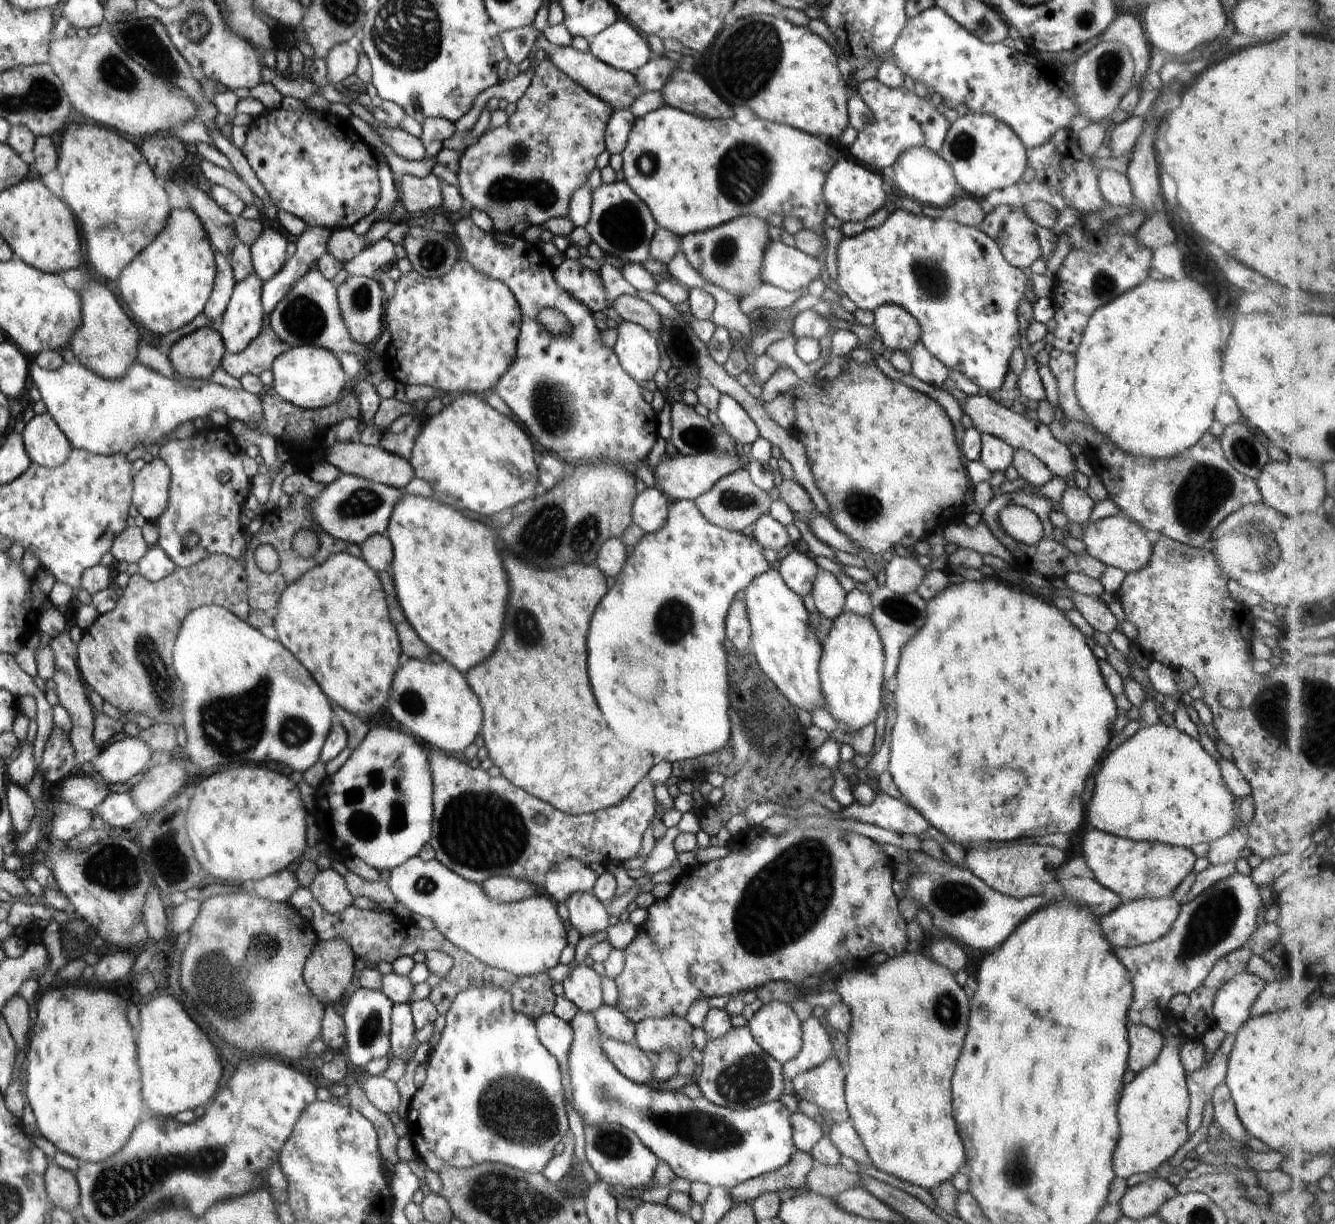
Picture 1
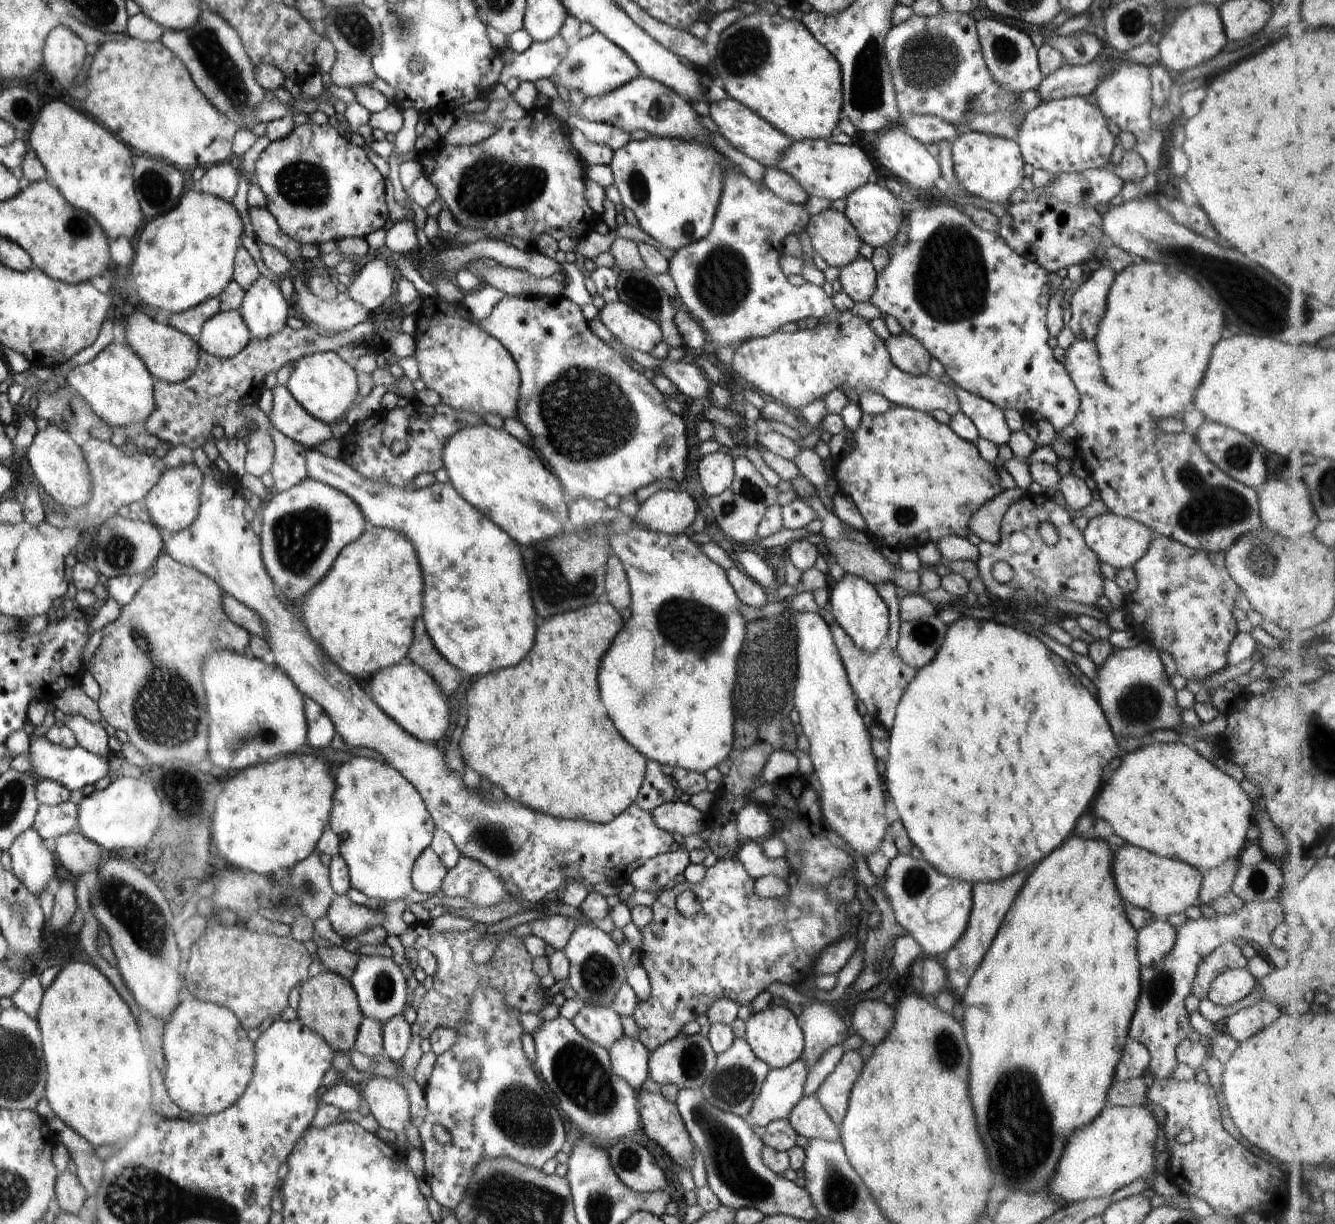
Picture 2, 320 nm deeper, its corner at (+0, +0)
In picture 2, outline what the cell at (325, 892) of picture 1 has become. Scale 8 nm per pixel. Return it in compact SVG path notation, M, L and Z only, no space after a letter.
M336 895L326 917L341 937L353 940L362 932L382 925L386 914L383 909L370 909L366 905L354 903L346 895Z

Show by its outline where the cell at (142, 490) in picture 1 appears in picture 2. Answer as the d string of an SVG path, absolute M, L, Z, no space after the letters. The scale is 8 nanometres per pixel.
M195 464L184 465L165 470L160 480L150 489L142 505L151 522L163 534L176 534L188 528L198 518L203 477Z

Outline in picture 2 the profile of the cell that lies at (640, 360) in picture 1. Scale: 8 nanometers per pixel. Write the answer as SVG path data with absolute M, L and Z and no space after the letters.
M618 299L606 303L600 311L600 321L620 338L626 347L650 354L663 340L663 332L654 319Z

